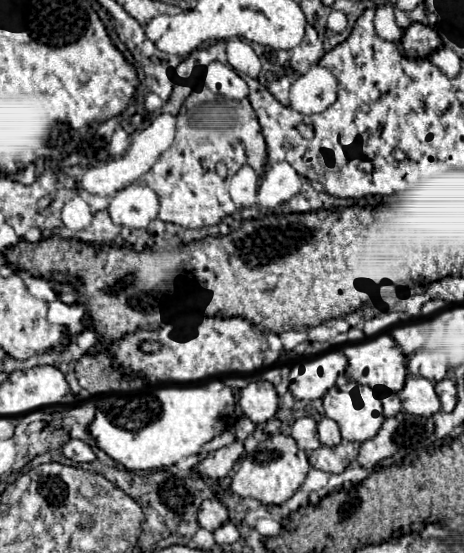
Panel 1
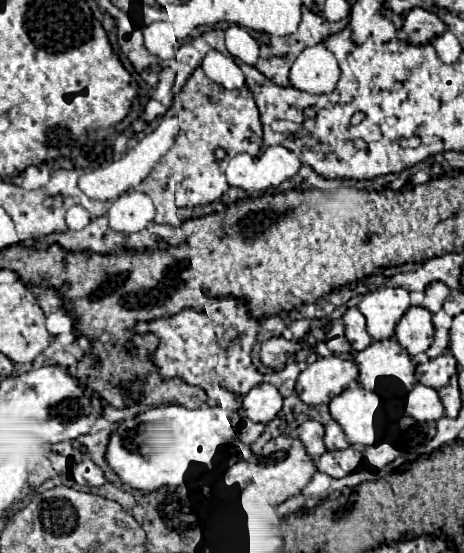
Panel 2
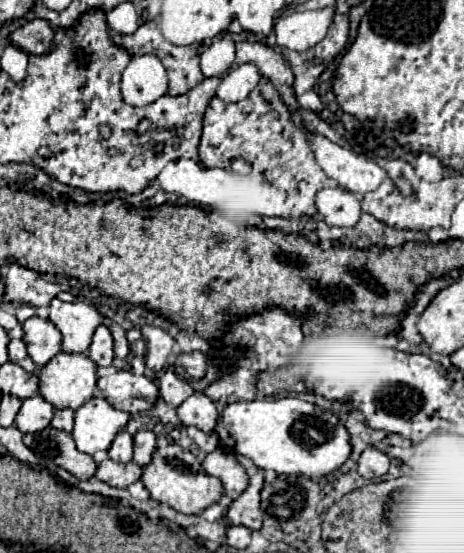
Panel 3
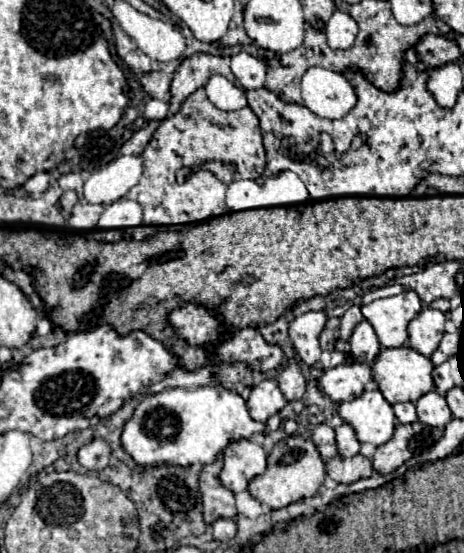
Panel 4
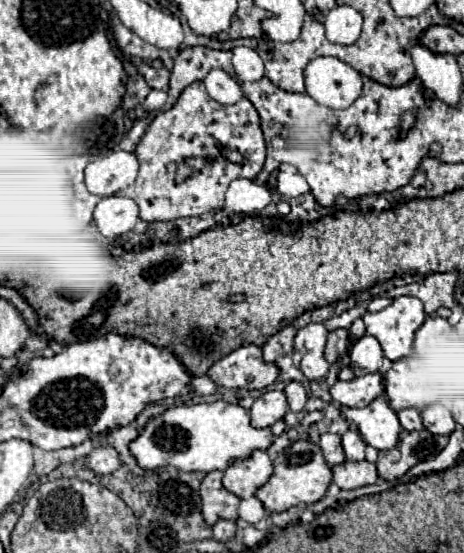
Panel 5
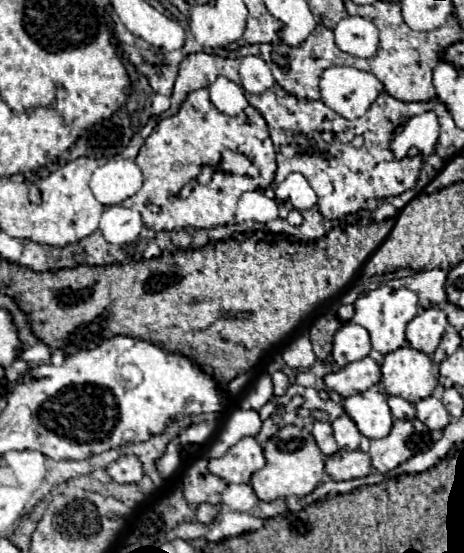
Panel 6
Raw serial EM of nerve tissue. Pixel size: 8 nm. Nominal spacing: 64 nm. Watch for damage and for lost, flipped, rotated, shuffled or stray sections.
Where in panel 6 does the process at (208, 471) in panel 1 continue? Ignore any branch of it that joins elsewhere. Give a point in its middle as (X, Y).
(247, 457)

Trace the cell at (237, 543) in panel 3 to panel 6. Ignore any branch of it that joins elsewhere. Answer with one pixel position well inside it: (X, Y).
(207, 513)

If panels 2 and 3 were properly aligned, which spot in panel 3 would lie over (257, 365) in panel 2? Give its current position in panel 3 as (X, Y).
(204, 375)

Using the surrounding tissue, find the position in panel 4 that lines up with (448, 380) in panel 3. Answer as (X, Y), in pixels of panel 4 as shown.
(15, 374)

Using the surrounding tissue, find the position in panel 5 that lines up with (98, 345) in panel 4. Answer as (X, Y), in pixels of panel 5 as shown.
(99, 356)

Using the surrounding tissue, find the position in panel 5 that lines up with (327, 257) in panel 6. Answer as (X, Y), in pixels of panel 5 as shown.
(314, 246)

